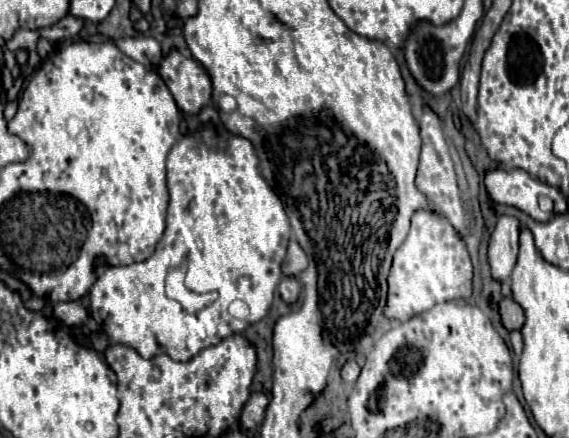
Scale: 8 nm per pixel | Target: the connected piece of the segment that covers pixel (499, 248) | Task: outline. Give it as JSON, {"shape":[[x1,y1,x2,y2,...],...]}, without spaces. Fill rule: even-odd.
{"shape":[[501,215,489,241,489,265,497,281,507,281,517,263,519,233,523,223,517,217]]}

